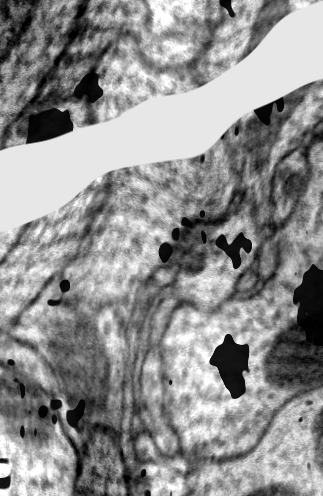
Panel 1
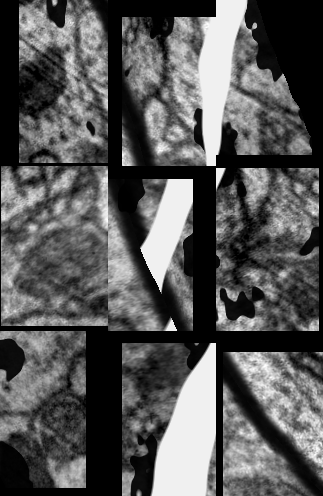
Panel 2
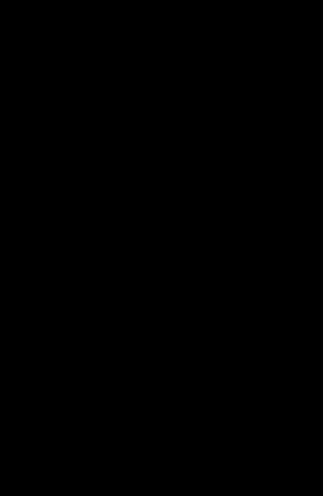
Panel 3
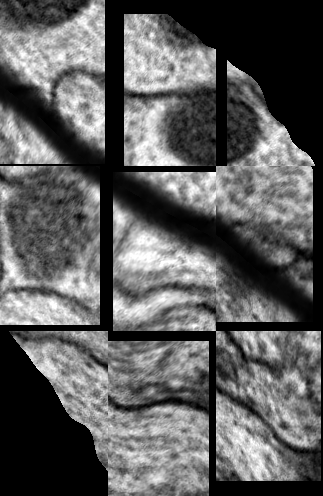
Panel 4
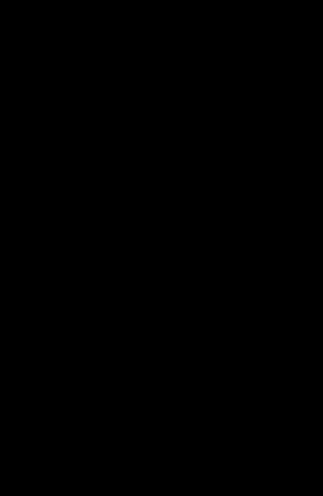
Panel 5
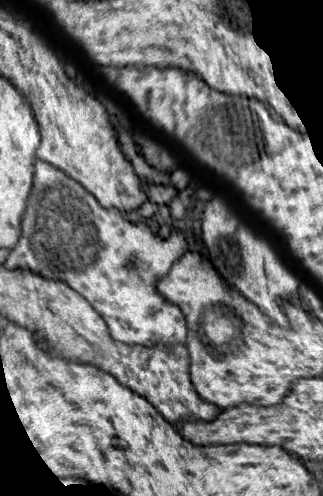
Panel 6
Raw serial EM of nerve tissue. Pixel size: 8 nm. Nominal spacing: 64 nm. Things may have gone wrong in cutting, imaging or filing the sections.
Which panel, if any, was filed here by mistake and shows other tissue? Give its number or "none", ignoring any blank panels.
2

